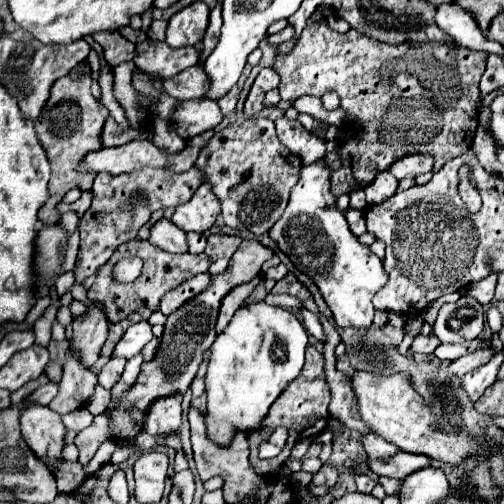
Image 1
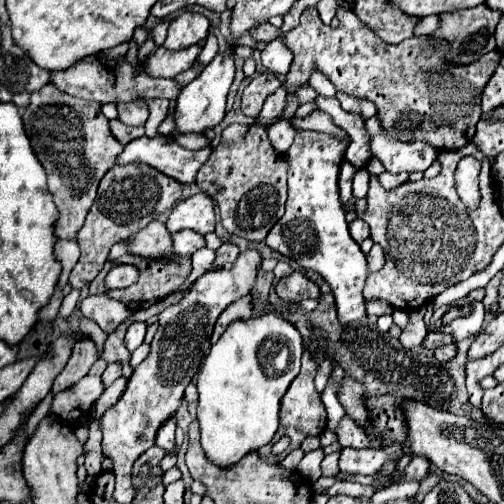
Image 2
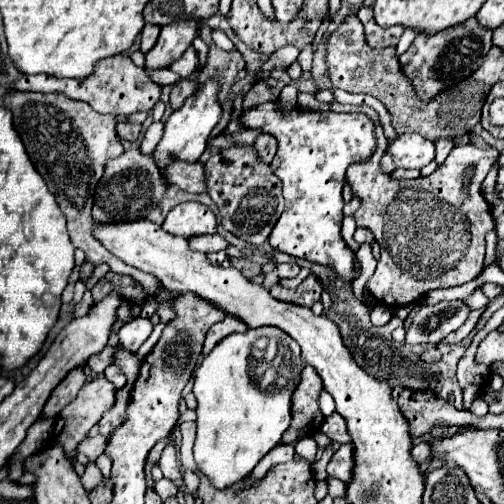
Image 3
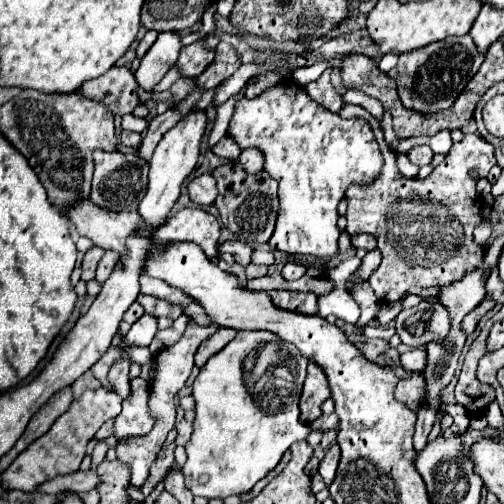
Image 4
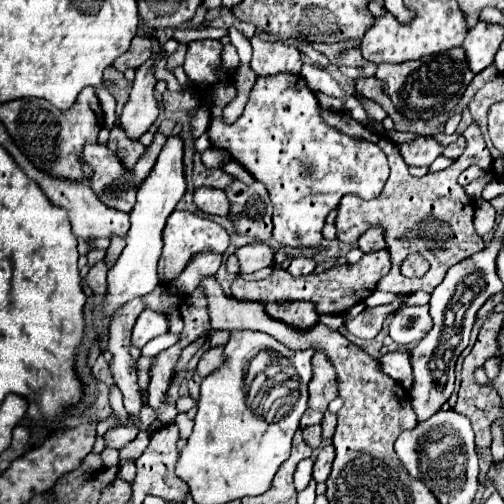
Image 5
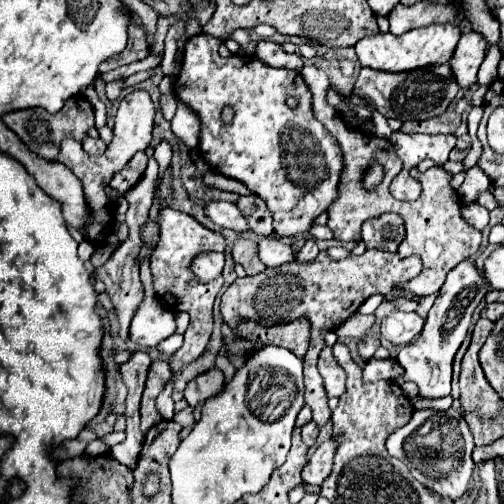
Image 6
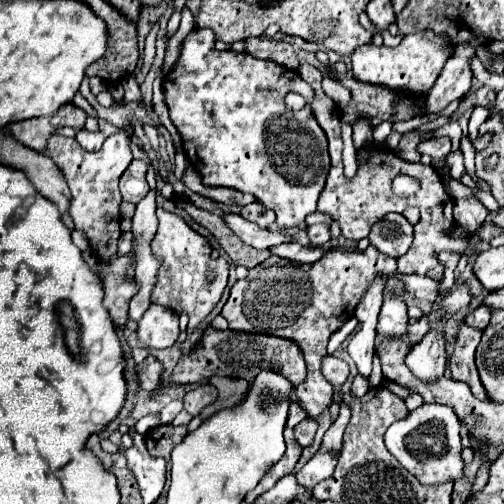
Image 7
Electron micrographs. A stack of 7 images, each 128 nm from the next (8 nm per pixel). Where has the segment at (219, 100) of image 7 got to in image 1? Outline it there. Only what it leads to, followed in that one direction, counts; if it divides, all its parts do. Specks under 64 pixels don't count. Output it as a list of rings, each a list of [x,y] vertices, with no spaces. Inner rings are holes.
[[[144,40],[136,46],[134,64],[136,68],[142,68],[148,76],[154,78],[170,78],[178,72],[186,70],[188,66],[194,66],[198,62],[198,52],[194,46],[184,48],[170,48],[166,42],[152,42]],[[324,160],[302,166],[300,180],[290,192],[284,216],[268,234],[290,260],[296,260],[298,270],[316,282],[338,326],[372,326],[372,296],[386,282],[384,266],[368,246],[362,246],[358,238],[352,236],[344,212],[338,212],[336,196],[330,190],[330,170]]]

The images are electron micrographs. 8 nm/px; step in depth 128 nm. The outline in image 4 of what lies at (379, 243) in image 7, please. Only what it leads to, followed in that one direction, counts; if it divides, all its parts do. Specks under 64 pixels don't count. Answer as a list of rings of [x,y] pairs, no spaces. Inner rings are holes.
[[[356,234],[352,236],[352,244],[356,248],[364,248],[364,250],[374,250],[376,248],[376,238],[372,234]]]

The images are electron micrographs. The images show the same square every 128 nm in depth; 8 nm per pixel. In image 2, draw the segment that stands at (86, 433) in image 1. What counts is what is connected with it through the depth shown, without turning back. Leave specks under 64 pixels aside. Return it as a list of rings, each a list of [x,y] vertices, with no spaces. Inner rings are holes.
[[[94,418],[90,422],[90,438],[84,444],[86,446],[86,454],[84,466],[87,473],[91,476],[97,476],[102,472],[101,463],[103,460],[102,454],[102,426],[100,426],[100,418]]]

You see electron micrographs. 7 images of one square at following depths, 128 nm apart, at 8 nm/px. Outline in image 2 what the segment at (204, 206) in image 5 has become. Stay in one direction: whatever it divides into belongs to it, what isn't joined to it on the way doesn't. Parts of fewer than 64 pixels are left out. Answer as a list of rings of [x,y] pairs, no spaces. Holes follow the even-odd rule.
[[[142,136],[126,144],[124,152],[118,156],[116,164],[144,162],[166,176],[178,180],[180,184],[192,184],[200,166],[208,160],[210,146],[198,152],[186,150],[176,144],[172,136]]]

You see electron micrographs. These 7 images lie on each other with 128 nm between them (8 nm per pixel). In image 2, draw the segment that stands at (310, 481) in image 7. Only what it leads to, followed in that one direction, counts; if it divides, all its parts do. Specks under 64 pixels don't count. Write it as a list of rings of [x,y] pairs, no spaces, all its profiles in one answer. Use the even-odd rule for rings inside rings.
[[[392,444],[388,448],[342,448],[338,468],[344,474],[376,474],[388,460],[402,458],[402,446]]]

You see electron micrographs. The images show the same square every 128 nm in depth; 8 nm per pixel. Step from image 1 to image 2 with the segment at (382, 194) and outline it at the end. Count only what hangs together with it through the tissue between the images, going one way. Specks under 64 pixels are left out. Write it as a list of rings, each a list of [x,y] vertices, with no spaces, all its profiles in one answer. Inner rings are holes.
[[[384,172],[384,174],[380,176],[380,184],[382,184],[386,190],[392,190],[392,188],[404,184],[404,182],[408,180],[408,176],[410,176],[408,172],[402,172],[402,174],[390,174],[390,172]]]

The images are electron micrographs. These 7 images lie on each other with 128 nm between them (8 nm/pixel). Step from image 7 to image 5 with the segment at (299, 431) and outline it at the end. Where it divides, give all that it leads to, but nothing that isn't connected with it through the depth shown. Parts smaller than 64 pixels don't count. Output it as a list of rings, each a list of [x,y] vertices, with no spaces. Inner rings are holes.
[[[308,426],[304,428],[304,442],[310,446],[310,448],[318,448],[320,446],[320,426]]]

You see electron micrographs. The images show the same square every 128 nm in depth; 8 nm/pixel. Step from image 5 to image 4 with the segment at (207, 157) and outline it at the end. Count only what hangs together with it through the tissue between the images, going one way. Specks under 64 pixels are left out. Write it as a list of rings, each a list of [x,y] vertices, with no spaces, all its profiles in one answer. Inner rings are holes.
[[[224,136],[216,146],[212,146],[212,152],[214,152],[216,156],[220,156],[220,158],[236,160],[236,158],[240,156],[240,152],[242,152],[242,150],[238,150],[238,148],[236,148],[236,142],[232,142],[232,140],[228,140],[228,138]]]

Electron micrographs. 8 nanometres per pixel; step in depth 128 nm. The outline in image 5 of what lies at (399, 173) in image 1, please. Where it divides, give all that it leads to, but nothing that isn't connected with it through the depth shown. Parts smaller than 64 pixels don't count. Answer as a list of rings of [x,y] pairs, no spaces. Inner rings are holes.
[[[418,136],[412,142],[400,144],[400,152],[408,166],[430,166],[444,152],[444,146],[434,138]]]

